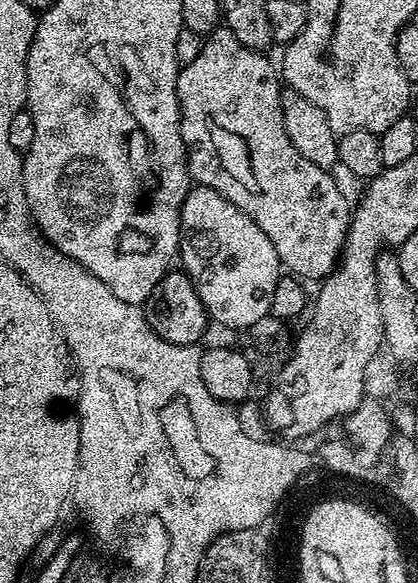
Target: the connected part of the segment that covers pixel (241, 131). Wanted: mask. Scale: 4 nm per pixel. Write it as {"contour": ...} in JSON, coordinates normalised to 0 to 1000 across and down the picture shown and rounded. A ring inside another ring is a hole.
{"contour":[[[526,43],[488,65],[486,82],[481,91],[471,91],[471,99],[435,110],[423,139],[423,166],[428,168],[428,213],[438,230],[438,247],[447,252],[447,290],[457,295],[459,309],[474,319],[498,321],[529,331],[529,338],[538,338],[550,348],[567,352],[567,358],[577,358],[617,386],[624,400],[634,400],[634,407],[644,407],[644,413],[653,413],[653,427],[663,427],[670,453],[694,470],[727,482],[742,482],[742,479],[763,482],[789,472],[813,449],[821,424],[830,419],[830,395],[840,389],[844,355],[842,350],[830,350],[830,341],[821,336],[818,324],[801,316],[799,298],[792,293],[749,283],[749,276],[730,276],[730,269],[720,269],[720,262],[711,262],[711,256],[701,256],[701,242],[691,242],[691,228],[682,228],[682,208],[672,194],[672,173],[677,172],[672,136],[663,127],[660,110],[656,115],[636,101],[639,98],[632,89],[608,87],[577,77],[577,70],[567,70],[567,63],[557,63],[557,57],[541,43]]]}

